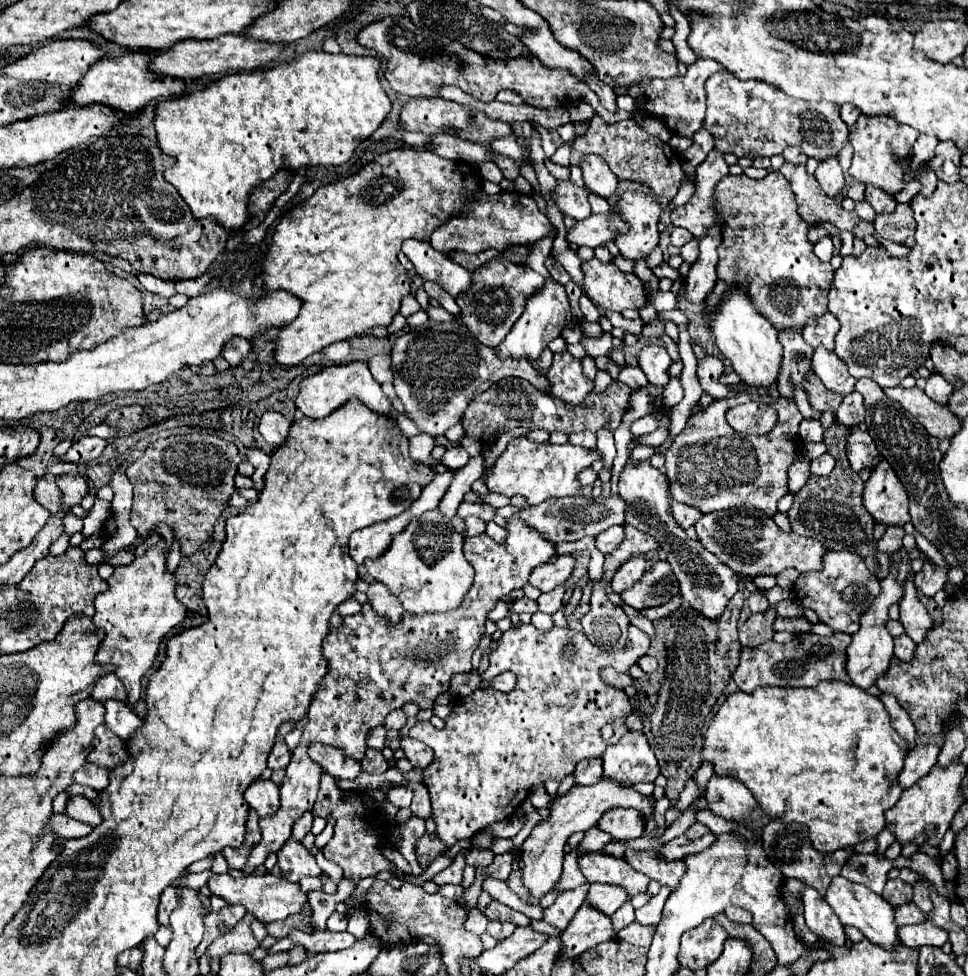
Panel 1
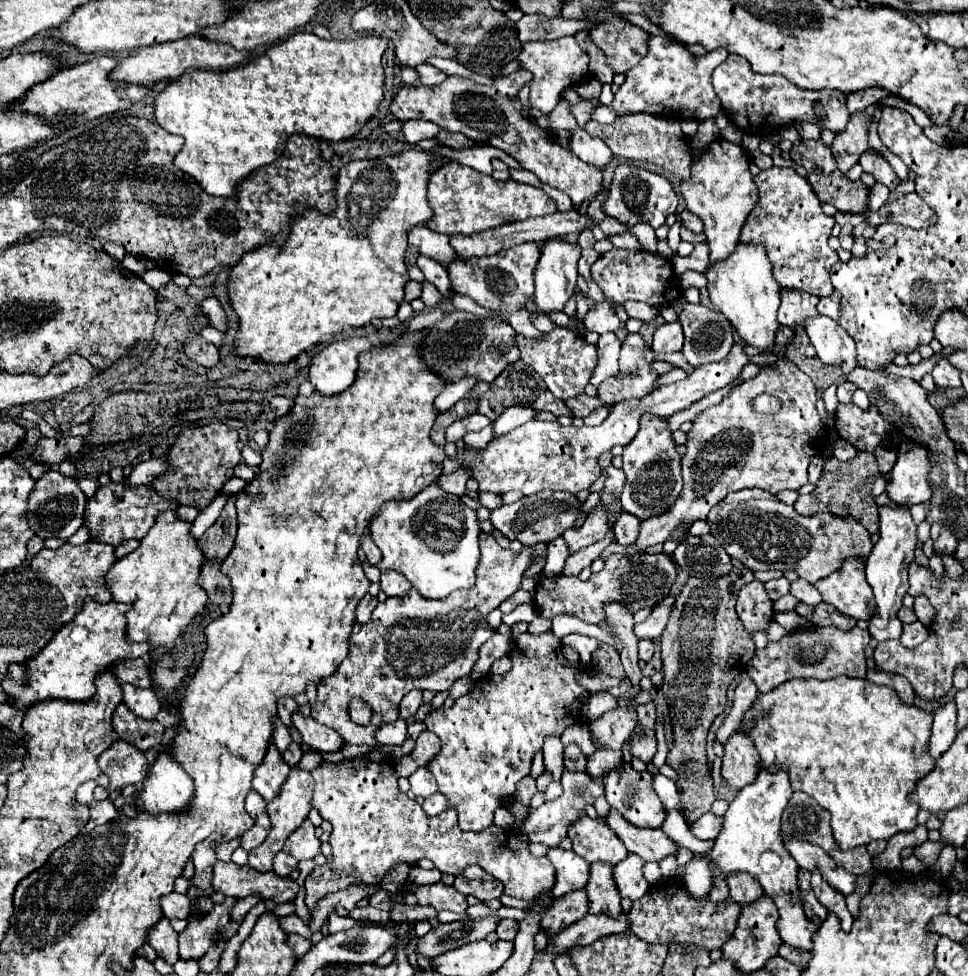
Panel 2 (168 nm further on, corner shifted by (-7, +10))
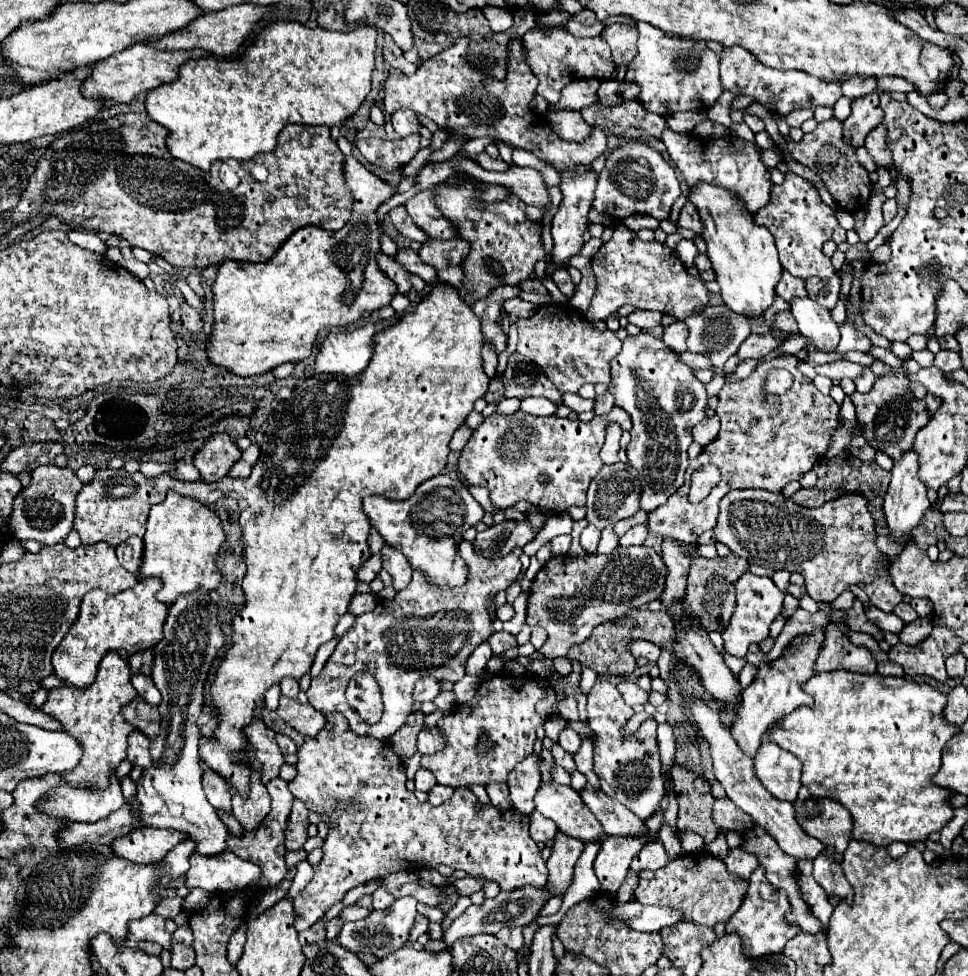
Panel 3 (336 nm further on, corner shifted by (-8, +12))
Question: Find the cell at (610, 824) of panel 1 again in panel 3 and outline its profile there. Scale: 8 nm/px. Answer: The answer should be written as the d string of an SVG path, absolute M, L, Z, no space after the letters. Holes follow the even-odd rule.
M597 680L597 684L591 688L587 696L587 720L593 732L597 734L593 770L599 776L601 790L607 796L619 800L641 820L649 820L659 810L659 804L665 796L665 786L661 780L659 748L657 748L657 738L655 738L657 722L649 718L643 722L643 726L633 736L623 738L621 728L625 726L631 714L633 710L623 702L615 684Z

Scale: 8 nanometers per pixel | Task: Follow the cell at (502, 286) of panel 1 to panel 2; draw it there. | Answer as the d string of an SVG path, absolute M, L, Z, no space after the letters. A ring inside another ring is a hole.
M526 242L520 246L512 246L508 250L500 250L486 258L454 260L448 266L452 290L458 294L470 296L480 306L488 308L494 316L508 320L508 316L512 312L524 308L526 300L532 298L532 292L534 292L532 272L536 270L536 260L540 260L540 244L538 242Z

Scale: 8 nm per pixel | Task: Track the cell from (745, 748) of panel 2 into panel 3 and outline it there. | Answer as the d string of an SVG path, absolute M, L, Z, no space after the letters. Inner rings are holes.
M815 628L811 634L797 636L793 640L795 650L789 656L777 658L771 666L759 668L757 678L753 680L753 684L749 684L749 688L743 690L743 702L741 702L737 720L731 724L731 736L735 738L739 748L749 758L755 758L755 754L761 746L761 738L763 738L765 730L769 726L773 726L773 722L777 722L783 716L791 714L795 708L811 702L809 694L805 694L801 690L801 684L807 682L813 676L813 662L817 658L821 640L823 640L823 630L821 628Z

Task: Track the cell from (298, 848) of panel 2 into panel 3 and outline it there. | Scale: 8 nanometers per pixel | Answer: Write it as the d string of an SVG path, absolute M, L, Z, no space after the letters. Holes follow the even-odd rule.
M301 800L293 802L293 810L287 822L287 830L285 830L285 846L287 850L303 850L305 842L307 842L307 828L309 828L309 810Z

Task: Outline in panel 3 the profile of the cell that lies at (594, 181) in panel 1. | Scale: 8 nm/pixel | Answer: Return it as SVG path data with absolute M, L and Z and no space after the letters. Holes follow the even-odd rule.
M549 110L547 112L547 120L551 124L551 128L555 130L555 134L563 140L569 142L585 142L591 136L591 126L581 118L579 112L571 112L571 110Z

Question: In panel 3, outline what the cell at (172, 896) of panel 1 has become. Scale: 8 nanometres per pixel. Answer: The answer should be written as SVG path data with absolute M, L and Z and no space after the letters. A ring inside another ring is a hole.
M173 896L173 898L165 898L163 902L157 904L155 908L155 914L163 916L163 918L175 918L183 912L183 898L179 896Z

